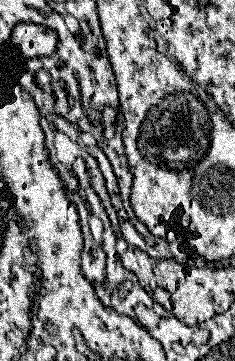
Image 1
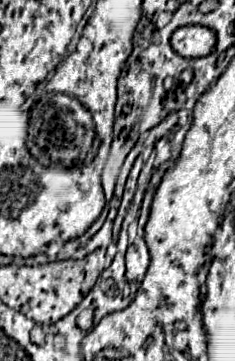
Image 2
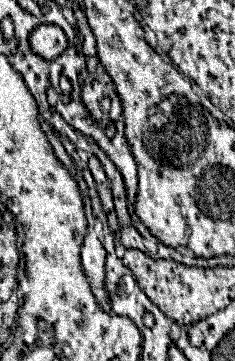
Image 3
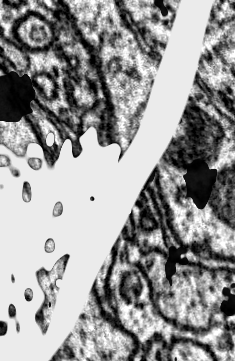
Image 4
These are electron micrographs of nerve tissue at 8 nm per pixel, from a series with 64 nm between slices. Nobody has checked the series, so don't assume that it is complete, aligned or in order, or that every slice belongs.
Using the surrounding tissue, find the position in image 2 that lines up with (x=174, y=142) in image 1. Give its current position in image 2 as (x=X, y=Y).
(x=62, y=143)

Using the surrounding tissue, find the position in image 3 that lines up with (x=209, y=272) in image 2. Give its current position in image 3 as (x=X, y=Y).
(x=22, y=269)

